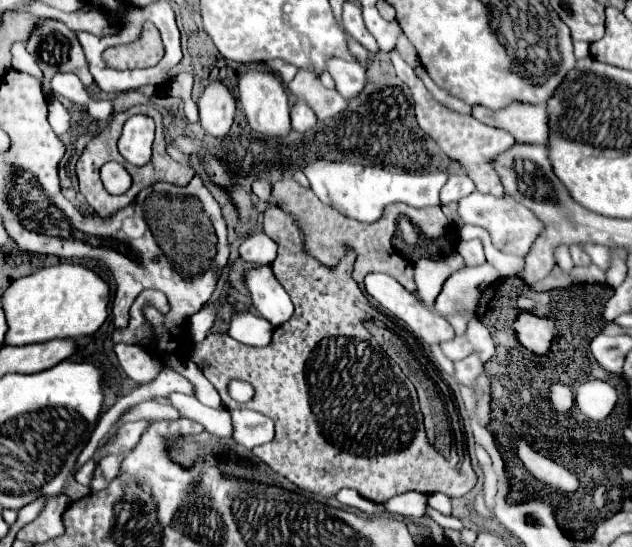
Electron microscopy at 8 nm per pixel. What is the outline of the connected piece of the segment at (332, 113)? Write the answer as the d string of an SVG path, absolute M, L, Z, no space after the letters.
M298 71L292 83L288 83L288 89L298 99L304 99L320 121L332 119L346 109L346 99L336 89L326 89L320 83L320 77L312 75L312 71Z

